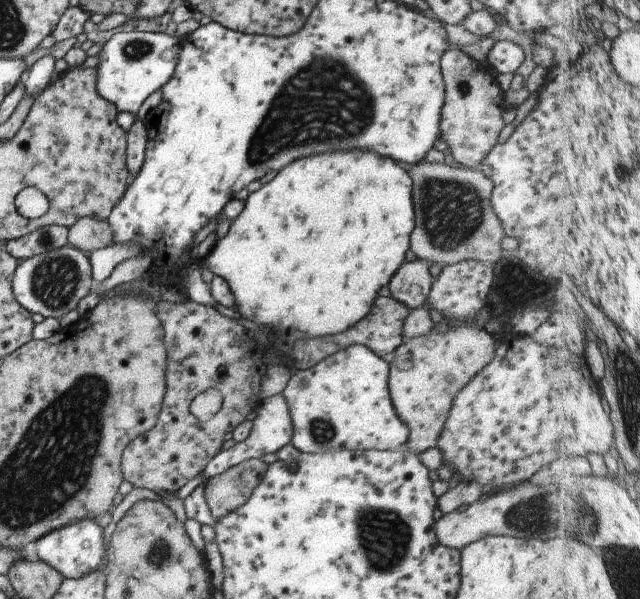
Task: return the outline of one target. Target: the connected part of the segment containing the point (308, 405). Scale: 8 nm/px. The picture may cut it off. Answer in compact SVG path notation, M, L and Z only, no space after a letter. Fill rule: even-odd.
M364 346L338 350L312 368L291 374L281 391L290 422L290 444L301 453L324 451L402 449L408 428L398 420L388 392L388 363Z

